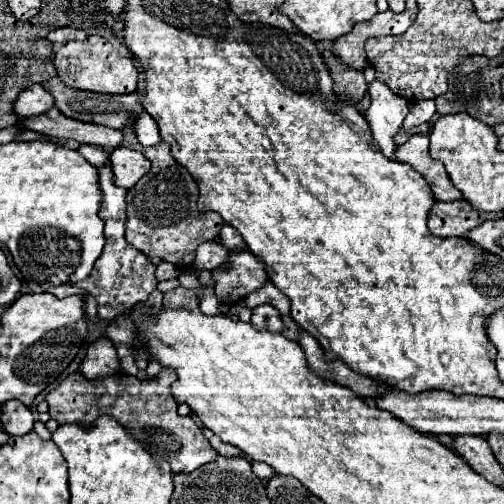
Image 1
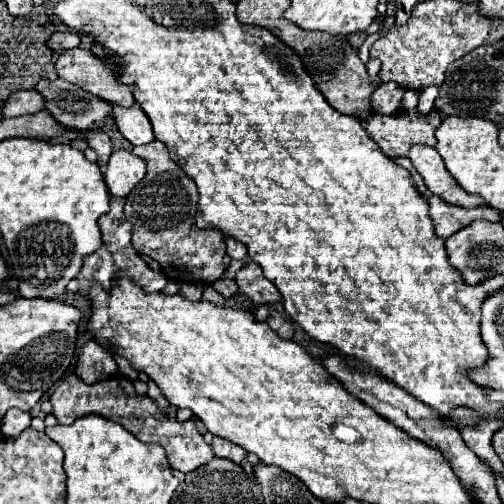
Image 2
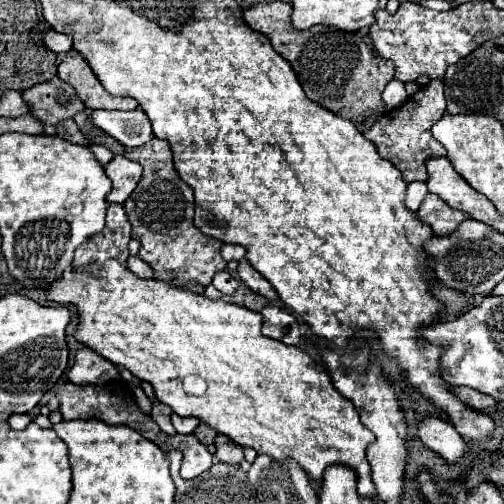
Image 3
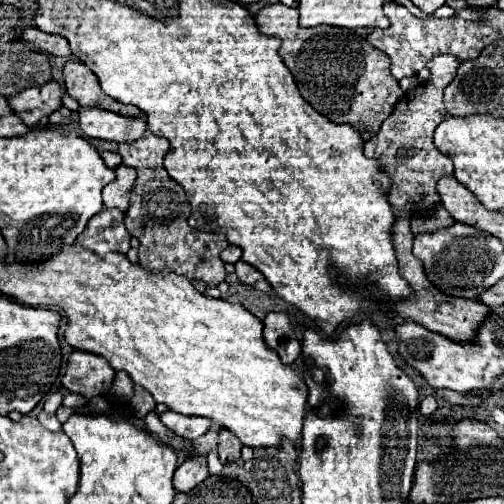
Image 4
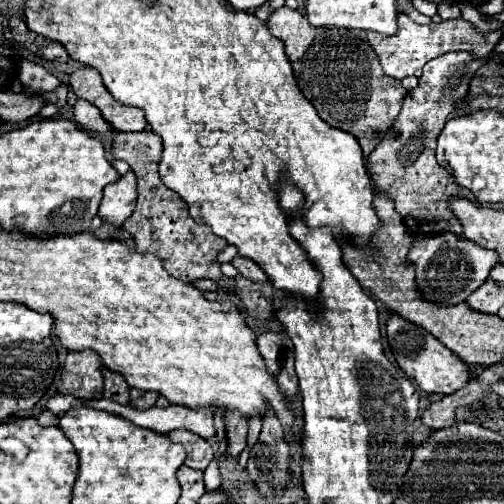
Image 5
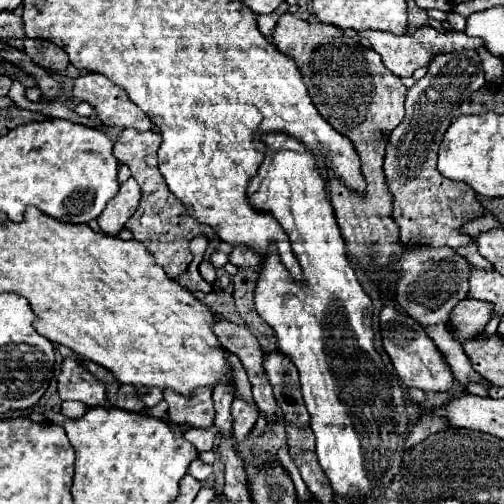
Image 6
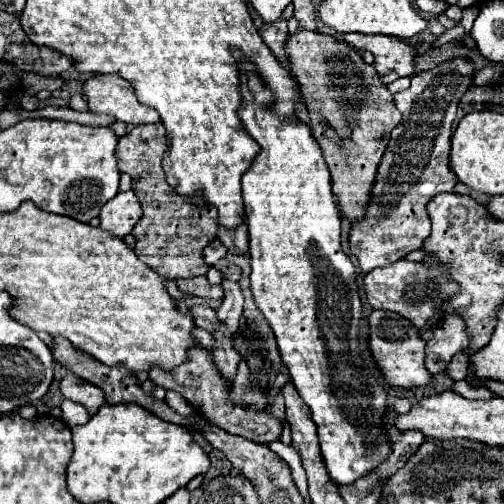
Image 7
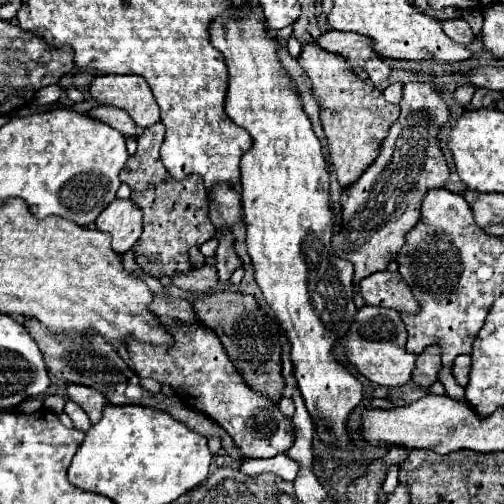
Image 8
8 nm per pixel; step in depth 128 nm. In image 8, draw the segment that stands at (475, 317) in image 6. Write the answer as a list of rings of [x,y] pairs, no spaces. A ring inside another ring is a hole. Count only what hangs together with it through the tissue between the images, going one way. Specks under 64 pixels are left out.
[[[428,346],[418,358],[414,368],[414,382],[420,386],[430,386],[436,382],[438,372],[442,368],[442,352],[440,346]]]

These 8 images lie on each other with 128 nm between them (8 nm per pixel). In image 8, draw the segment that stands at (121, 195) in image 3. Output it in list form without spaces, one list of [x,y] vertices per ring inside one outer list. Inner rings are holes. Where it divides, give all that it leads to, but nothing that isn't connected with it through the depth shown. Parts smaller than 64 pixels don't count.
[[[116,198],[104,212],[100,212],[100,216],[96,218],[96,226],[102,232],[110,232],[112,248],[118,254],[124,254],[142,234],[142,214],[130,198]]]

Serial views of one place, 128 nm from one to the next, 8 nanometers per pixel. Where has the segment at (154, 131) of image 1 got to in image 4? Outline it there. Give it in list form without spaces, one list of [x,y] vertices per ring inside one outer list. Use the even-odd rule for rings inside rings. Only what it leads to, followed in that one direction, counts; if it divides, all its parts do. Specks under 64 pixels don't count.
[[[80,108],[80,128],[90,138],[104,138],[114,142],[132,142],[144,136],[148,124],[144,114],[140,116],[122,116],[102,108]]]

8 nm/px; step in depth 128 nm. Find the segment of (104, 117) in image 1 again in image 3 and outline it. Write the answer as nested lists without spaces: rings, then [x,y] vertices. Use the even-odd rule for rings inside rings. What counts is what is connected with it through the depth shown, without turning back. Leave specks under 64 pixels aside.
[[[52,78],[50,82],[24,90],[24,100],[30,104],[32,116],[36,116],[42,124],[52,126],[74,118],[78,112],[88,112],[84,102],[76,96],[76,90],[60,78]]]

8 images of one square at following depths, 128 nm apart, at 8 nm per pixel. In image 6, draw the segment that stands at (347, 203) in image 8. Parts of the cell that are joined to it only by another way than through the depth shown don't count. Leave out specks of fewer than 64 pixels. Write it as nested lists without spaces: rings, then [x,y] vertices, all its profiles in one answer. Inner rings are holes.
[[[462,50],[462,52],[450,52],[450,54],[440,54],[432,64],[428,66],[428,72],[422,80],[418,80],[406,94],[406,116],[402,124],[390,134],[388,144],[386,144],[386,156],[384,156],[384,174],[388,182],[388,190],[394,196],[394,210],[392,218],[400,226],[400,242],[406,246],[452,246],[452,248],[464,248],[472,242],[468,234],[464,234],[464,224],[468,220],[474,220],[478,214],[484,214],[484,206],[476,198],[476,192],[468,188],[464,182],[452,182],[444,178],[438,168],[436,168],[436,156],[438,156],[438,146],[452,124],[452,118],[456,116],[460,104],[478,88],[484,86],[484,70],[482,62],[476,50]]]

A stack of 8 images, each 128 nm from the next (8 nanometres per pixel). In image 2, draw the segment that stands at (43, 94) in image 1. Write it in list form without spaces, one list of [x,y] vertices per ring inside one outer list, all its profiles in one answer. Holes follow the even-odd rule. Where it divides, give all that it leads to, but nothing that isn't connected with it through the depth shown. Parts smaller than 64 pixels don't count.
[[[20,90],[10,94],[8,102],[2,108],[4,118],[12,118],[12,116],[26,116],[26,114],[36,114],[44,110],[44,98],[40,96],[40,92],[32,90]]]

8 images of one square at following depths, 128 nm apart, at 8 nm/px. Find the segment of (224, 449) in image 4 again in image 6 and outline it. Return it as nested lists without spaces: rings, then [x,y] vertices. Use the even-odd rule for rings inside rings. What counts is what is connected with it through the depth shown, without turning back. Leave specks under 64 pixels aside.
[[[242,398],[232,402],[232,420],[234,420],[234,438],[242,442],[258,420],[258,408],[246,404]]]

